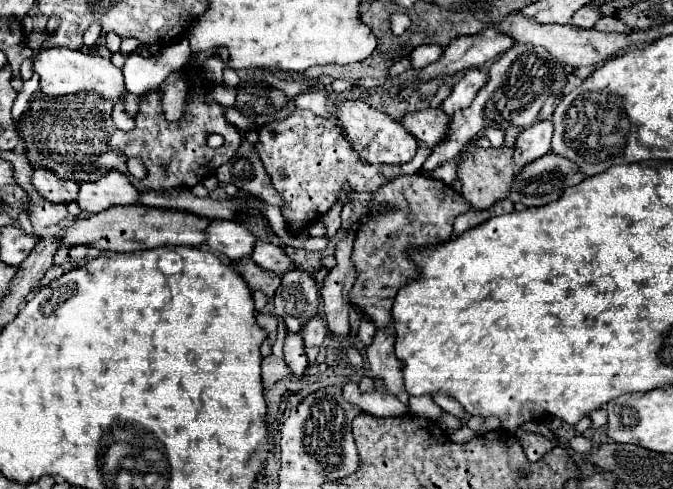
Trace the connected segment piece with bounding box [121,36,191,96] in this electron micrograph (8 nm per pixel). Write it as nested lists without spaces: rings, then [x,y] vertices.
[[[183,36],[179,42],[171,46],[163,46],[157,56],[143,58],[141,54],[127,56],[123,64],[123,76],[125,76],[125,88],[127,92],[135,96],[147,94],[147,90],[157,90],[159,84],[175,70],[179,70],[187,58],[191,56],[189,50],[189,38]]]

